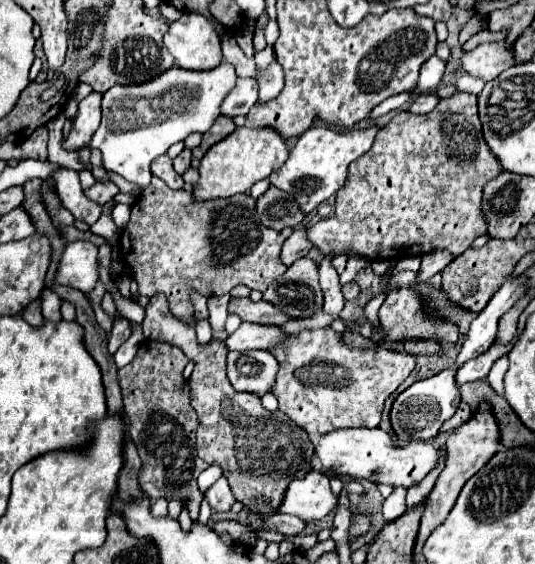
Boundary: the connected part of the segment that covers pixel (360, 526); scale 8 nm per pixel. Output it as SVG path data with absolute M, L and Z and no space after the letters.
M362 514L362 516L358 516L358 520L350 524L350 532L348 532L348 534L350 534L350 540L356 540L356 538L364 536L364 534L370 530L370 526L372 526L372 522L370 522L370 514Z

